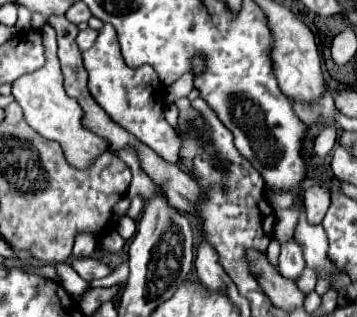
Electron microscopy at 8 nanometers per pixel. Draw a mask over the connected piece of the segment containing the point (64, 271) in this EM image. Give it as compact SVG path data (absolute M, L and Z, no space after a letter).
M59 263L55 265L59 277L61 277L61 285L69 291L69 293L85 293L89 289L89 283L85 283L77 273L75 269L69 265L69 263Z

